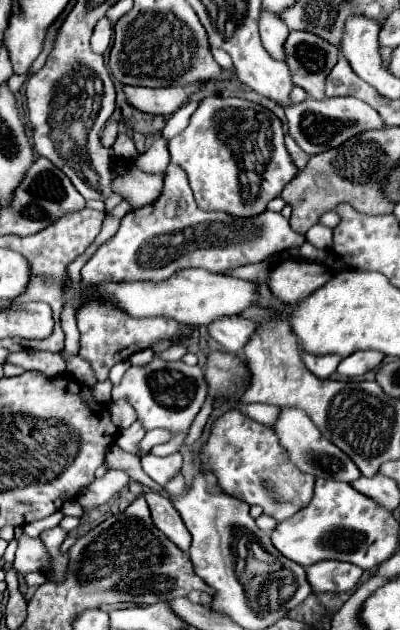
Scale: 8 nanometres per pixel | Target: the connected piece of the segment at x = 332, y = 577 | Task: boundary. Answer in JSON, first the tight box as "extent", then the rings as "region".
{"extent":[307,560,363,592],"region":[[[323,560],[307,568],[313,592],[347,592],[357,586],[363,570],[349,562]]]}

